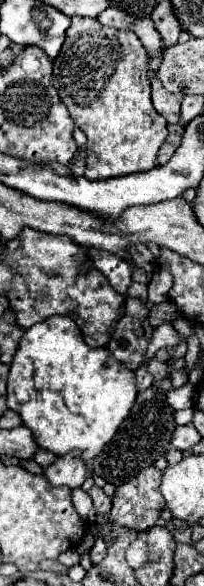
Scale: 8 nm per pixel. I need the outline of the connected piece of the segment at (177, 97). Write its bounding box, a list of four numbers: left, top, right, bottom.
[151,76,183,122]

